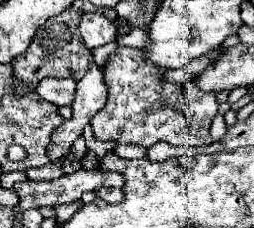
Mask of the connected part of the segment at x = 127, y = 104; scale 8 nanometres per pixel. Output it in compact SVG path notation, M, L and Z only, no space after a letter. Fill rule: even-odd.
M117 47L105 65L109 99L105 107L91 119L95 139L135 143L147 149L159 141L181 147L213 143L209 137L209 127L217 115L217 95L199 91L195 83L187 83L187 89L181 89L173 83L163 83L163 71L159 71L159 67L151 67L151 63L139 63L139 59L133 59L135 55L139 55L137 49ZM161 101L165 101L165 107L159 107Z

